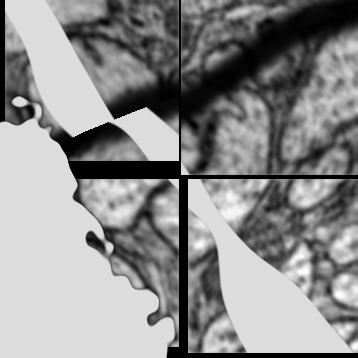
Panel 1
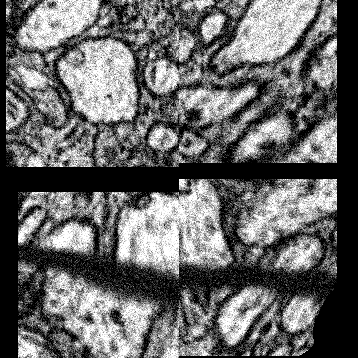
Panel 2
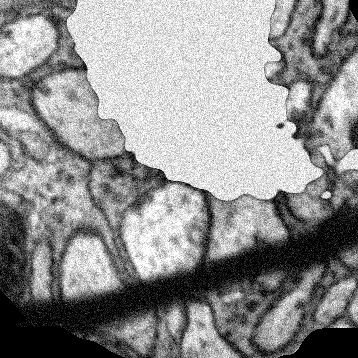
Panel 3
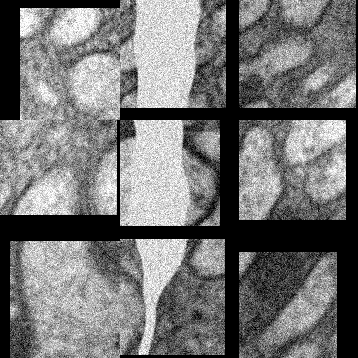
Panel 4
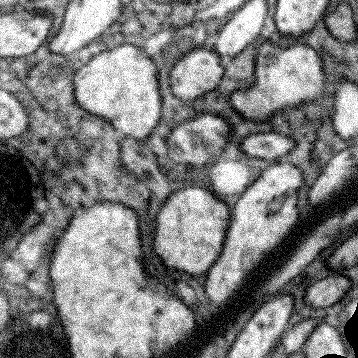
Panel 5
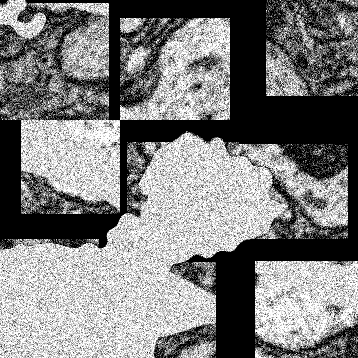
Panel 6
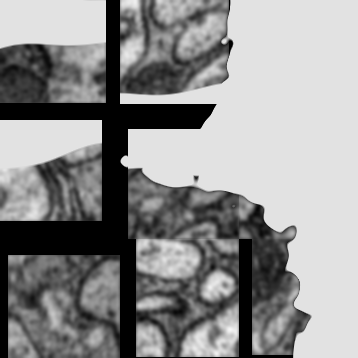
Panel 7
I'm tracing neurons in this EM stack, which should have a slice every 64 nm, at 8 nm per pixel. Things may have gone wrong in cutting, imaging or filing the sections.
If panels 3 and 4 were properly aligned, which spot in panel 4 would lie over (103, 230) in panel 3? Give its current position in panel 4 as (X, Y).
(71, 175)

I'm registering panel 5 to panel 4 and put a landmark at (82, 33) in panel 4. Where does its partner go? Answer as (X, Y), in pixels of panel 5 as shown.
(87, 37)

